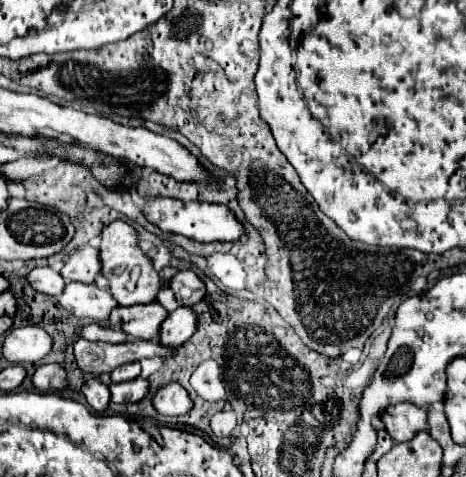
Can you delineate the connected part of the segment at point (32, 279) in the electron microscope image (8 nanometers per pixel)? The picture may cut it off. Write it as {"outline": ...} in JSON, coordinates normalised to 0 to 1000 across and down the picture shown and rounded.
{"outline":[[[75,560],[58,577],[58,589],[67,593],[67,602],[75,610],[97,614],[97,618],[118,618],[118,623],[127,623],[135,614],[135,602],[139,602],[135,581],[122,568],[114,568],[109,560]]]}

